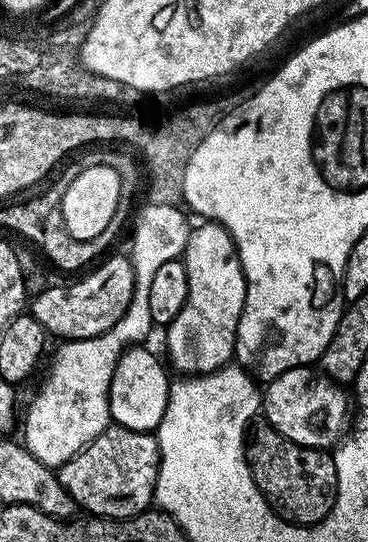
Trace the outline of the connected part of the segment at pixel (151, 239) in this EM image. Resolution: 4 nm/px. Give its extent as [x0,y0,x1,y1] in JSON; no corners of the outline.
[26,204,190,465]

